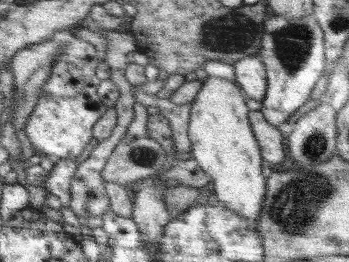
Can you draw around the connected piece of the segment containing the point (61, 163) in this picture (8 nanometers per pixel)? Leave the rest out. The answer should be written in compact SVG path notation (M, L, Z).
M57 158L54 166L42 186L44 190L53 196L57 196L63 206L68 206L71 200L70 186L76 174L78 164L75 160L67 158Z

